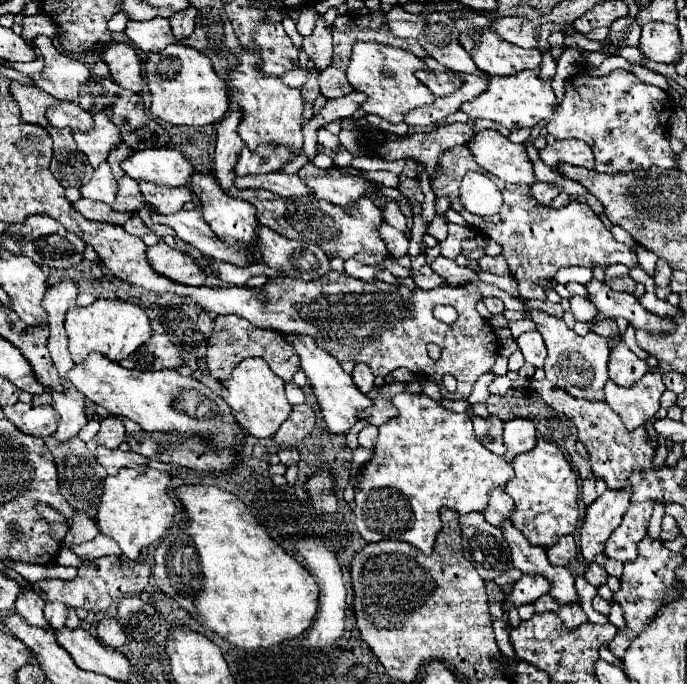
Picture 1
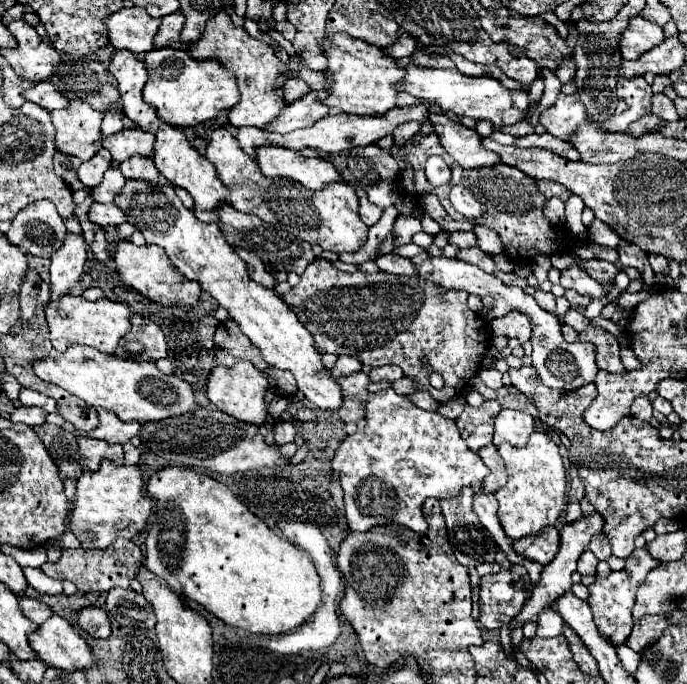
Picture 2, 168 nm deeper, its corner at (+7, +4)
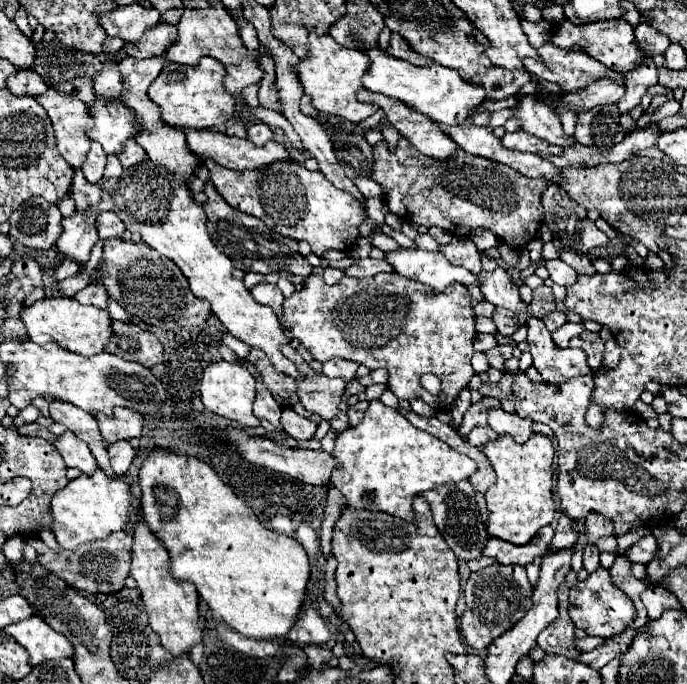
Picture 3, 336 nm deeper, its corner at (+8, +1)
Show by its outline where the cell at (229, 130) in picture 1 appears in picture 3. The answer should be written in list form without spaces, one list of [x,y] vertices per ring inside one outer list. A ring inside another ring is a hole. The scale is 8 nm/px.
[[[206,160],[204,164],[210,170],[210,182],[232,208],[260,218],[270,230],[282,236],[308,242],[316,256],[324,256],[328,250],[346,252],[360,236],[358,228],[366,220],[364,208],[348,192],[332,186],[320,170],[310,172],[296,162],[270,164],[256,172],[234,172],[214,160]]]

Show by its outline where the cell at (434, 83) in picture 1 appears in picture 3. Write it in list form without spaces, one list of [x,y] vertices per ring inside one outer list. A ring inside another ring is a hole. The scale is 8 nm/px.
[[[392,34],[390,46],[388,46],[388,54],[394,56],[394,58],[400,58],[400,60],[406,60],[406,62],[410,62],[410,64],[414,64],[414,66],[432,64],[432,60],[428,60],[428,58],[416,54],[416,52],[412,52],[410,46],[408,46],[408,42],[404,42],[404,38],[400,38],[400,36],[396,36],[396,34]]]

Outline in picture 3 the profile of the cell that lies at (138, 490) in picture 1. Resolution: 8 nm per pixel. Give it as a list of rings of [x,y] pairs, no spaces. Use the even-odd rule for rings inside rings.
[[[96,470],[92,476],[82,474],[52,496],[52,516],[54,516],[52,532],[58,544],[66,550],[74,550],[80,544],[106,540],[112,532],[124,530],[128,526],[130,504],[132,492],[124,480],[110,478],[102,470]]]

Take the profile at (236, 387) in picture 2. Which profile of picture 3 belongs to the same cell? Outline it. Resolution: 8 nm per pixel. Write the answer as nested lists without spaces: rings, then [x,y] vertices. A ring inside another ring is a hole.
[[[232,362],[210,364],[204,370],[204,376],[202,376],[202,382],[200,382],[200,398],[202,398],[204,406],[208,410],[212,410],[214,414],[236,420],[246,428],[256,428],[260,424],[260,420],[252,412],[252,404],[254,404],[254,398],[256,398],[256,380],[240,364],[232,364]]]

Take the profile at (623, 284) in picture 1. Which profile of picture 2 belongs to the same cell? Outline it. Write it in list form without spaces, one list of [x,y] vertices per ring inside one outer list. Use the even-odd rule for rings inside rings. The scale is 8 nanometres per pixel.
[[[591,259],[591,261],[583,261],[579,265],[581,269],[585,269],[597,283],[607,283],[607,281],[613,281],[615,275],[619,273],[619,269],[609,263],[609,261],[599,261],[599,259]]]

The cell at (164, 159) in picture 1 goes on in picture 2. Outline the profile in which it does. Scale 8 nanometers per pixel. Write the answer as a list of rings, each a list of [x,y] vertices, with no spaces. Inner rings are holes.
[[[137,125],[123,127],[121,131],[117,131],[113,135],[103,135],[101,137],[101,145],[105,149],[109,149],[109,153],[111,153],[111,157],[115,161],[125,161],[125,159],[129,159],[133,155],[151,157],[153,143],[155,143],[153,133],[143,131]]]

